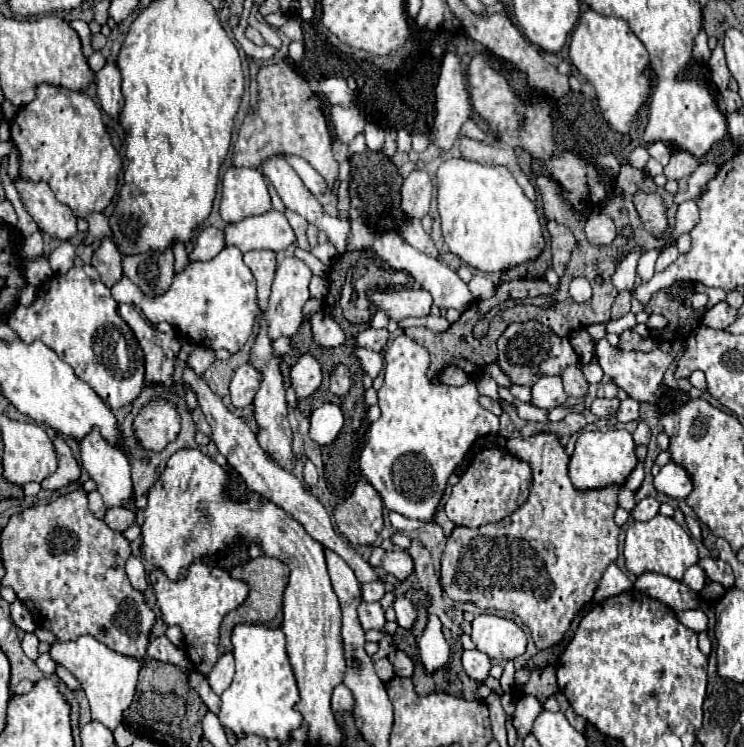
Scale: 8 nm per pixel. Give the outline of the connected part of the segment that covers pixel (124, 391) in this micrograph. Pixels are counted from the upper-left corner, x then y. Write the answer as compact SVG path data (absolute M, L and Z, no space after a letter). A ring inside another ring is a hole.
M91 264L73 266L67 274L53 276L39 288L31 306L17 306L9 314L7 324L25 344L41 340L63 362L71 364L75 374L85 380L109 408L123 408L141 394L145 384L143 350L129 324L121 320L109 286L101 282L99 272Z

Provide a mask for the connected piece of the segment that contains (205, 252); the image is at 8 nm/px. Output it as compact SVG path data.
M213 226L201 228L199 234L197 234L197 240L195 240L195 250L189 254L189 260L191 262L195 262L195 260L211 260L223 248L225 248L225 234L223 234L223 230L213 228Z

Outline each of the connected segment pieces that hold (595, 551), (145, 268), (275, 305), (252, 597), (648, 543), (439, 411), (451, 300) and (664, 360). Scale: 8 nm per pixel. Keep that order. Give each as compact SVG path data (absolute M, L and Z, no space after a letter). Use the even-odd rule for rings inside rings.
M539 432L539 434L533 434L529 438L511 438L507 440L507 450L517 456L519 460L523 462L529 462L531 470L533 470L533 484L531 484L531 492L529 492L529 498L527 502L515 510L511 516L507 516L505 520L501 522L495 522L495 524L487 524L487 526L479 526L479 528L467 528L467 526L455 526L455 530L451 532L451 536L447 538L447 546L443 550L443 556L441 556L441 586L445 590L445 594L453 600L453 602L471 602L475 606L479 606L481 610L505 610L505 612L513 612L517 614L523 624L531 630L531 638L535 642L535 646L539 650L545 650L545 648L551 648L555 646L563 634L567 632L573 616L587 604L591 602L593 594L595 594L595 588L601 580L601 574L605 572L605 568L617 560L617 536L619 536L619 526L615 524L613 516L615 516L615 510L617 510L617 492L619 492L619 486L611 484L607 488L601 488L601 490L589 490L589 492L577 492L575 486L571 484L569 480L569 474L567 474L567 464L569 464L569 456L565 454L565 448L559 444L559 438L553 433Z
M147 252L139 256L125 256L123 274L145 292L145 296L159 296L167 292L173 282L173 252Z
M295 256L283 258L283 262L279 264L279 268L275 272L273 292L271 292L271 298L269 298L269 308L265 312L267 326L269 326L267 332L269 332L271 340L277 340L281 336L293 336L299 330L301 320L303 320L301 308L311 298L311 294L309 294L309 280L311 280L311 270L309 270L309 266L305 262L297 260Z
M259 556L251 562L247 562L244 565L236 566L230 571L231 577L242 580L249 584L249 596L247 600L231 610L223 624L221 624L221 642L219 642L219 654L225 654L225 652L231 652L231 632L233 632L233 626L235 624L269 624L271 628L279 628L281 622L283 622L283 608L281 608L281 600L283 600L283 590L289 582L289 568L277 560L277 558L269 558L269 556Z
M657 514L649 522L633 522L627 528L627 538L623 546L625 554L625 566L635 576L645 572L657 572L663 576L669 576L673 580L681 580L685 570L693 564L697 564L697 548L691 542L691 536L673 520Z
M397 336L385 350L385 384L379 390L381 418L369 426L359 466L377 488L387 510L431 522L447 480L479 436L499 432L499 416L479 404L473 380L461 388L431 384L425 376L429 352L409 336Z
M381 232L381 234L375 234L375 242L371 246L371 250L387 264L389 270L405 270L413 276L413 280L417 284L421 284L421 288L429 290L435 304L439 308L455 308L457 312L465 312L471 304L473 304L473 296L467 288L467 284L457 276L457 272L453 272L447 264L443 264L439 258L431 258L431 256L425 256L421 252L417 252L413 246L409 246L399 232Z
M605 338L597 344L597 358L599 358L599 366L603 368L605 376L609 376L619 388L623 388L631 398L639 400L639 402L647 402L647 404L657 404L659 400L659 388L663 382L663 372L667 370L677 358L679 352L683 352L683 342L675 340L671 342L671 350L663 352L661 348L655 348L651 352L623 352L615 346L611 346Z

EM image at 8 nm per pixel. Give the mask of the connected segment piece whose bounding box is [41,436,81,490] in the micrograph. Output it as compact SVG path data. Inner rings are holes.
M61 436L55 438L55 452L57 452L59 466L57 466L57 470L51 476L47 476L41 482L41 486L45 490L59 490L59 488L67 486L69 482L75 482L79 478L79 474L81 474L79 464L77 464L71 448L65 444L65 440Z

